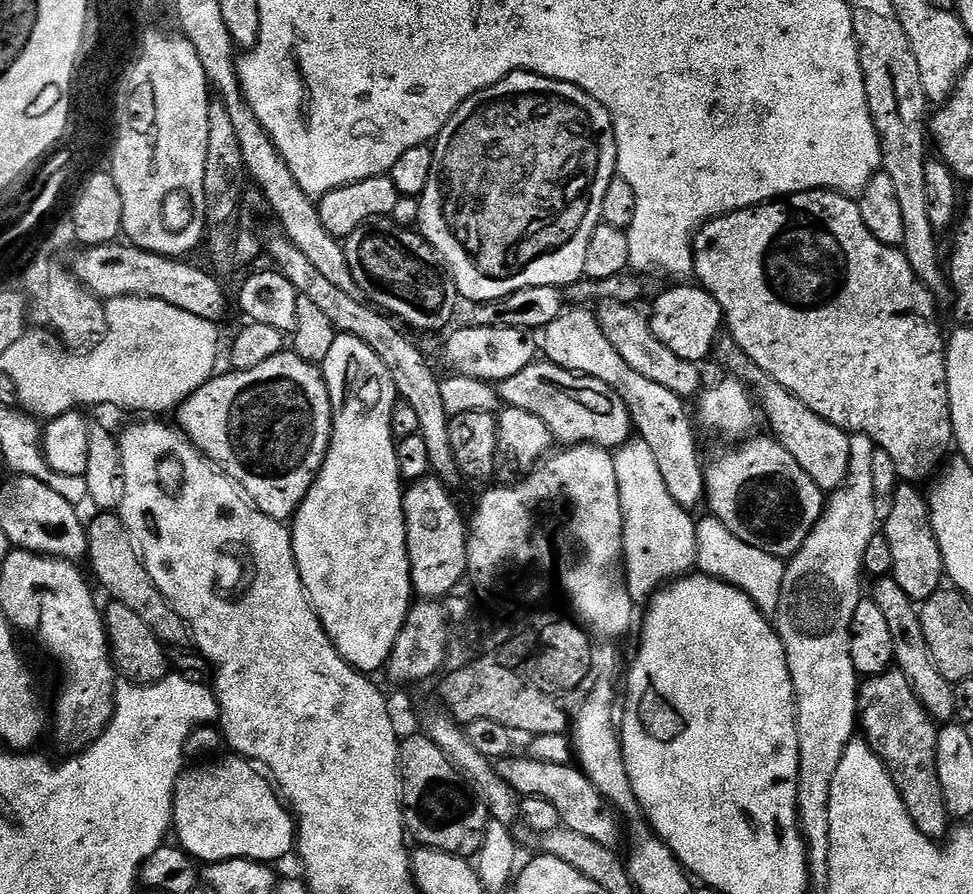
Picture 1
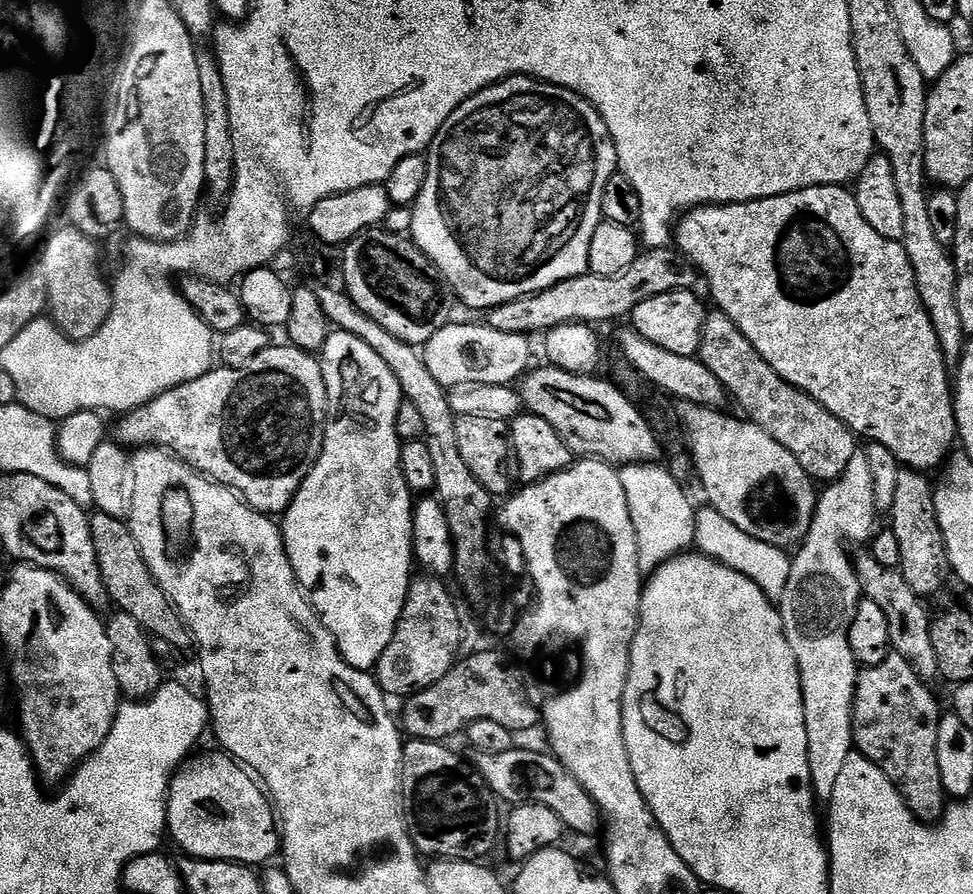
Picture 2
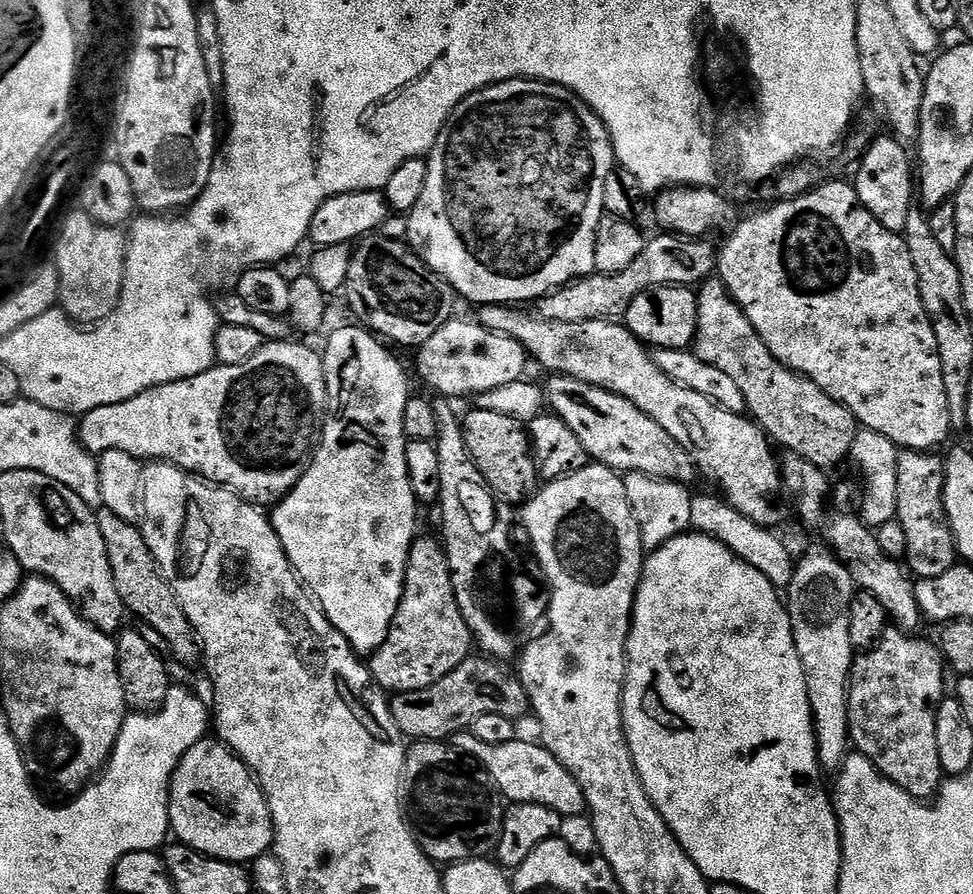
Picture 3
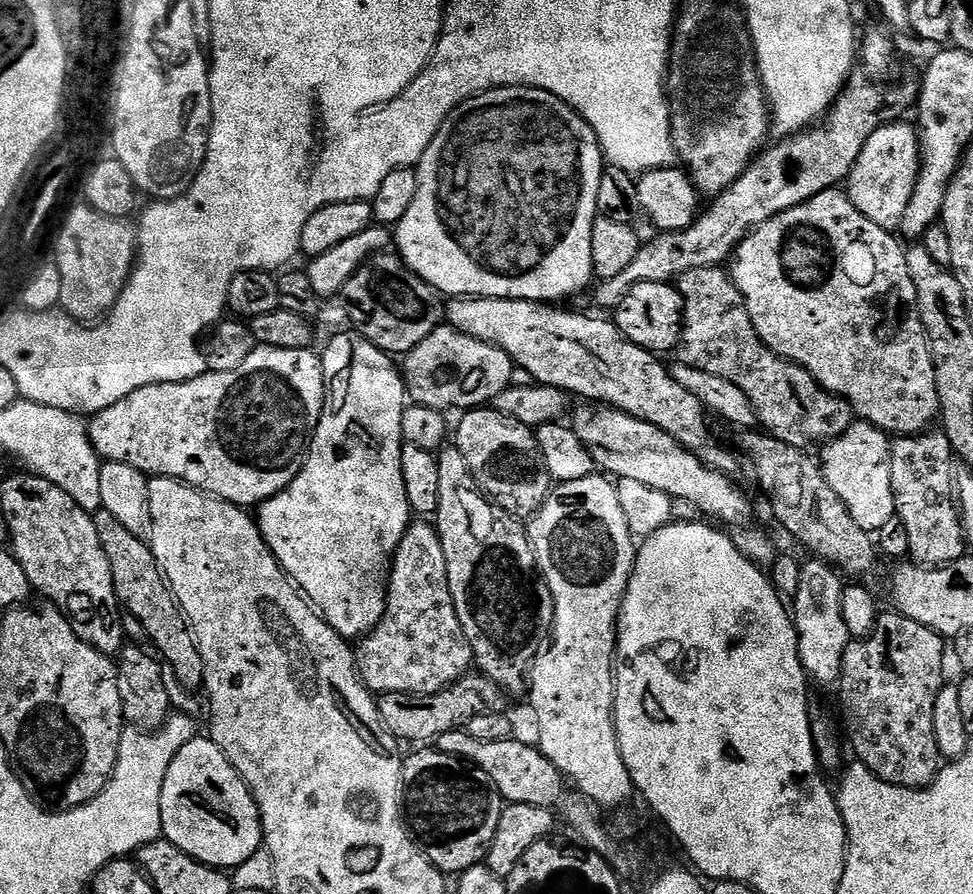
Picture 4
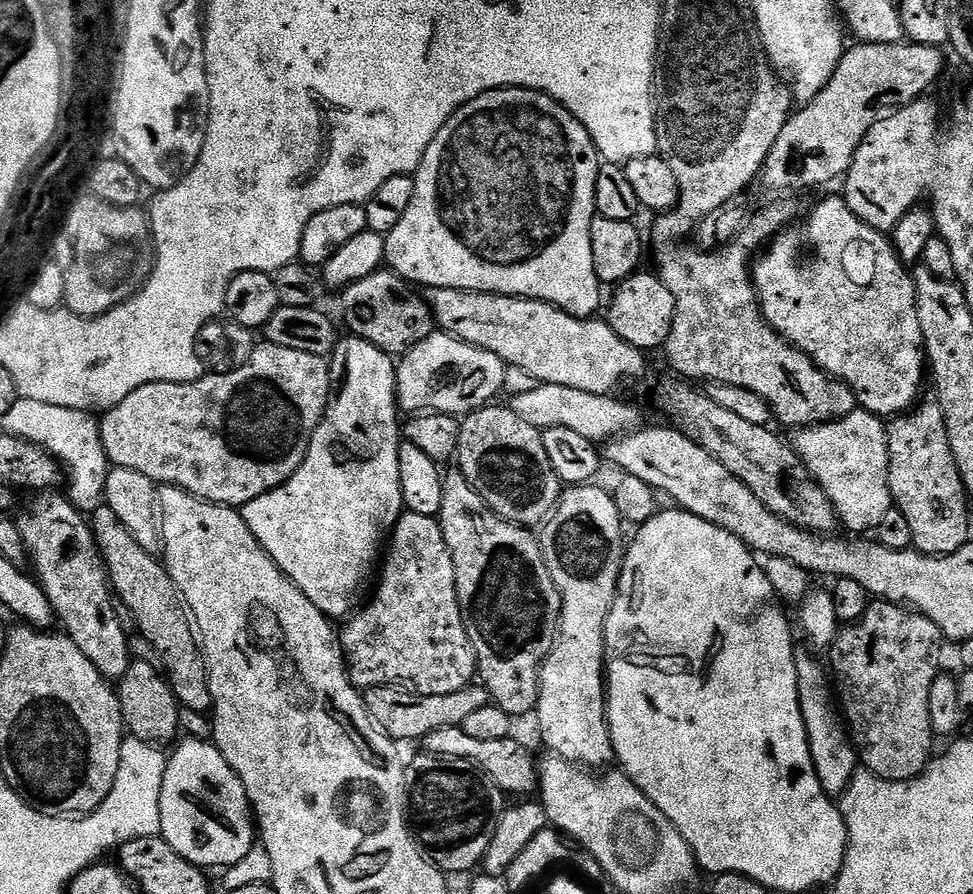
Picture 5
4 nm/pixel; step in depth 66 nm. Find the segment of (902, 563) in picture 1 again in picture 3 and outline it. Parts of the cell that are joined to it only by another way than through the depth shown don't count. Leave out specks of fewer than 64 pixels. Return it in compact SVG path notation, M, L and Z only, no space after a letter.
M901 451L896 458L898 506L896 521L906 536L906 568L913 577L929 580L957 567L952 531L944 517L944 461L932 452Z

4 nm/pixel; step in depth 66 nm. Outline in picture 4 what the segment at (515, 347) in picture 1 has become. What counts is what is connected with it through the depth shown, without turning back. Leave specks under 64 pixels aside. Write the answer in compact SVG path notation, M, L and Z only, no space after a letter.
M441 326L433 330L430 338L418 342L418 346L414 346L414 350L407 353L403 360L402 375L411 403L430 406L431 408L471 410L481 406L488 406L495 401L498 394L505 392L513 383L512 372L514 373L514 365L511 358L502 349L493 344L482 342L478 338L470 338L451 326Z

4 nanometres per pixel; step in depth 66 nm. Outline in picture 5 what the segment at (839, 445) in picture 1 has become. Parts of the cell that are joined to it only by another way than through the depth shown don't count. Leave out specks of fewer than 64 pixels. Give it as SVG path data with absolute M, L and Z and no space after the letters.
M772 204L769 208L764 208L760 213L753 215L745 224L743 232L736 237L730 244L726 244L717 247L715 250L699 250L695 252L692 248L672 248L669 252L660 252L656 256L656 260L660 263L660 269L658 269L658 275L661 282L664 283L670 290L670 294L674 294L676 299L676 314L674 316L674 326L672 327L672 333L668 339L666 345L666 353L668 352L668 360L677 368L681 377L687 378L692 382L700 382L696 380L708 380L712 384L729 384L730 386L738 386L739 388L745 388L746 390L754 390L754 394L758 394L758 398L762 398L772 408L772 413L777 421L781 420L786 427L792 428L791 430L799 430L802 428L812 428L815 424L828 424L831 420L841 420L851 414L851 412L857 411L858 401L856 398L856 392L848 385L843 384L840 380L833 380L827 372L824 372L818 365L815 364L809 356L802 351L801 348L795 348L791 342L785 340L784 337L779 336L774 329L768 325L768 320L764 317L764 313L760 306L760 298L756 293L756 285L754 283L754 255L752 251L755 248L763 249L765 245L776 239L785 228L789 227L797 219L796 208L792 204Z

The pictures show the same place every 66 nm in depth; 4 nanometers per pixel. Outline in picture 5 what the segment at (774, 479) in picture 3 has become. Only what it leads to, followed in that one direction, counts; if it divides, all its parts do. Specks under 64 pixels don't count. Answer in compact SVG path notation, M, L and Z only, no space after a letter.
M428 288L426 299L439 331L451 332L467 344L498 354L505 365L521 368L526 375L533 376L533 381L542 384L570 386L574 390L610 396L623 380L636 380L648 368L644 357L647 355L622 342L600 318L579 320L541 300L457 288Z

